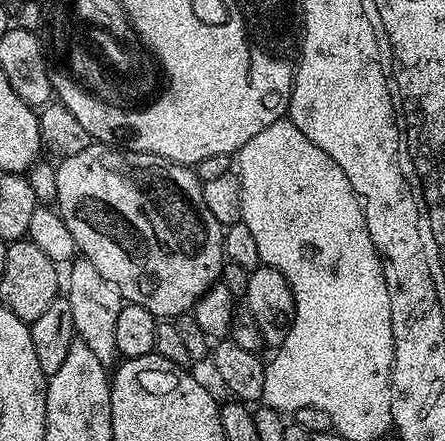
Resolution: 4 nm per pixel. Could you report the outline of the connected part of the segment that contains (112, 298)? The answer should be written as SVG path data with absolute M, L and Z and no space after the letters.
M85 258L75 259L69 265L68 271L70 271L70 281L67 284L65 281L64 299L71 306L77 339L83 340L88 350L92 350L92 354L96 354L96 358L100 358L102 364L113 365L118 356L116 318L120 318L123 298L116 290L116 286L112 286L112 282L108 282L108 278L104 278L104 274L100 274L100 270L96 270L96 266L92 266L92 262L88 262Z

